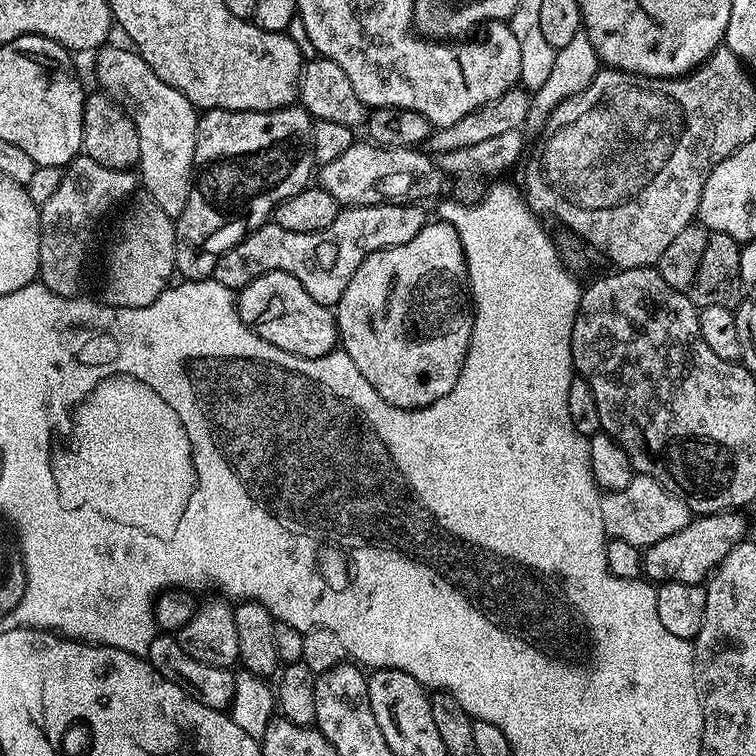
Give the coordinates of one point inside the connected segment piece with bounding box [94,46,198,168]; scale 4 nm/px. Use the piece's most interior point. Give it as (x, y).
(165, 120)

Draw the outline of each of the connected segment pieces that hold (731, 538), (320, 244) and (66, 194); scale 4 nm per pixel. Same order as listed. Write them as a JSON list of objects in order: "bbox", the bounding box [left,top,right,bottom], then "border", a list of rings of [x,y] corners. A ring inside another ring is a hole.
[{"bbox":[642,511,748,584],"border":[[[739,511],[716,512],[712,516],[696,516],[688,525],[662,542],[649,544],[642,552],[642,572],[652,582],[690,582],[704,584],[706,577],[734,550],[734,546],[745,543],[748,524]]]},{"bbox":[241,203,426,306],"border":[[[419,203],[341,207],[338,218],[334,218],[326,230],[310,234],[294,234],[294,230],[282,230],[282,226],[271,222],[263,224],[264,232],[260,229],[249,232],[252,240],[246,237],[248,244],[241,243],[244,245],[244,268],[248,268],[248,276],[254,278],[271,272],[290,274],[302,282],[306,294],[310,294],[314,302],[335,306],[350,278],[354,278],[354,270],[362,266],[367,256],[390,246],[402,246],[402,242],[410,242],[410,238],[424,228],[426,217],[420,208],[423,207]]]},{"bbox":[39,155,138,296],"border":[[[81,155],[63,169],[57,192],[40,210],[40,275],[39,283],[45,284],[59,296],[75,296],[80,292],[80,279],[84,276],[84,259],[88,256],[88,247],[92,244],[92,235],[96,227],[104,220],[104,215],[115,204],[120,204],[132,191],[138,188],[138,176],[135,171],[123,168],[114,170],[110,166],[98,166],[89,156]]]}]

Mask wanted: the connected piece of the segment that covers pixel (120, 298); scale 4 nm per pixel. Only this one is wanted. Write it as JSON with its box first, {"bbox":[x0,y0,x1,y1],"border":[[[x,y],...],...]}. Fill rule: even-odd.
{"bbox":[103,202,176,308],"border":[[[143,202],[120,224],[120,233],[108,252],[108,285],[103,303],[114,308],[150,306],[158,294],[170,287],[176,272],[176,226],[158,205]]]}

